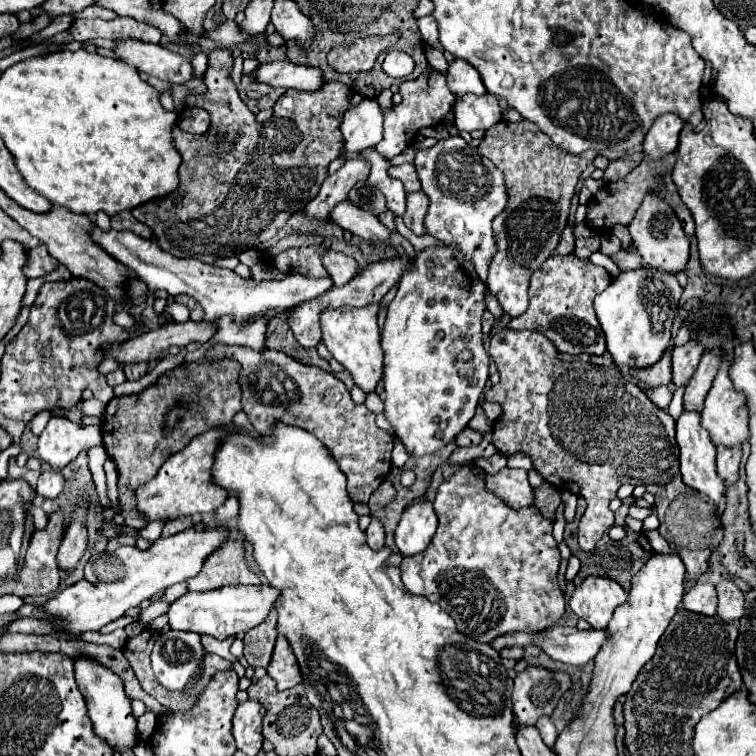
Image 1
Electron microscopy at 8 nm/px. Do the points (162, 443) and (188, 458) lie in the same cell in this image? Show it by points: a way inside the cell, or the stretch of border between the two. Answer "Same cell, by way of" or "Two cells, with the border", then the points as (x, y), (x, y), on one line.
Two cells, with the border (150, 482), (152, 478), (156, 477), (162, 464), (171, 455), (183, 450), (192, 441), (192, 438), (195, 438), (198, 434), (215, 429)

